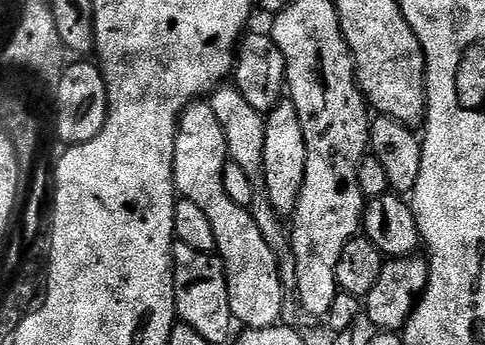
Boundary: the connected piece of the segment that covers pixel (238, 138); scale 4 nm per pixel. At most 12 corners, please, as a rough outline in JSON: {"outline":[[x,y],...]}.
{"outline":[[231,83],[210,94],[230,160],[253,183],[250,207],[278,261],[280,322],[298,328],[297,261],[290,230],[263,178],[264,114]]}

